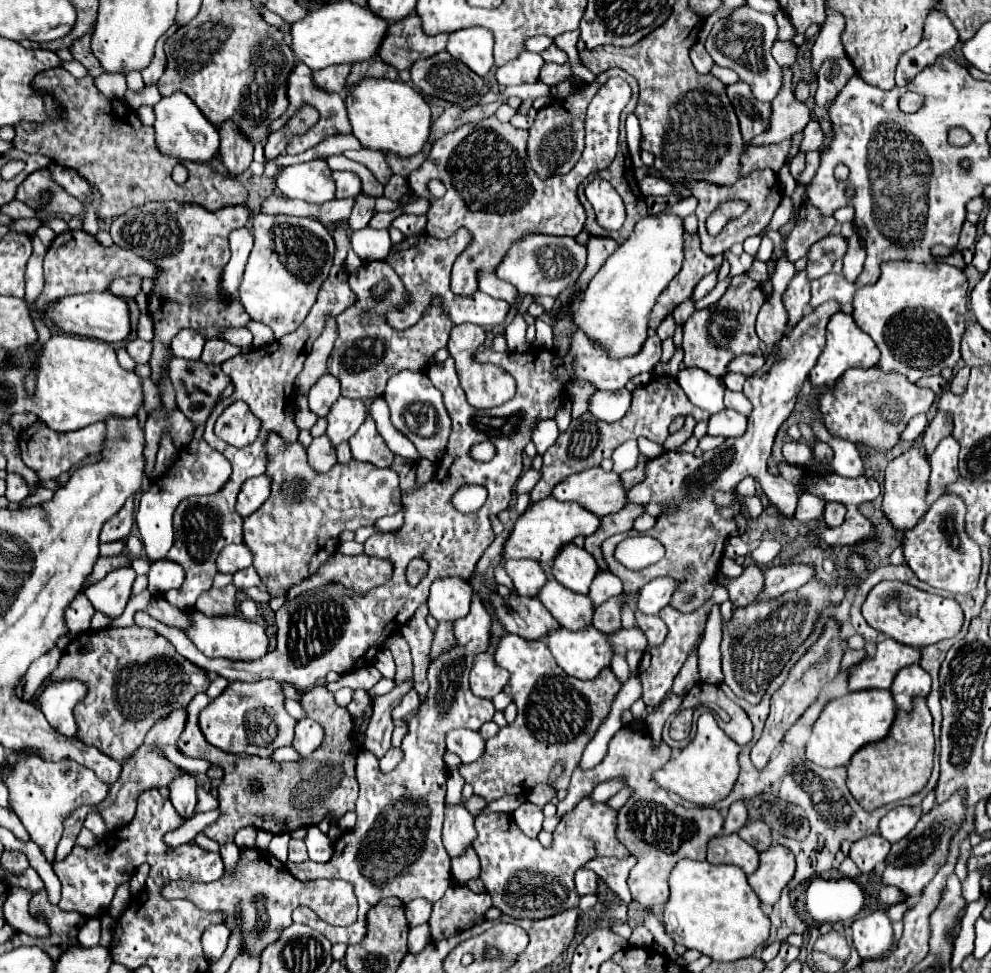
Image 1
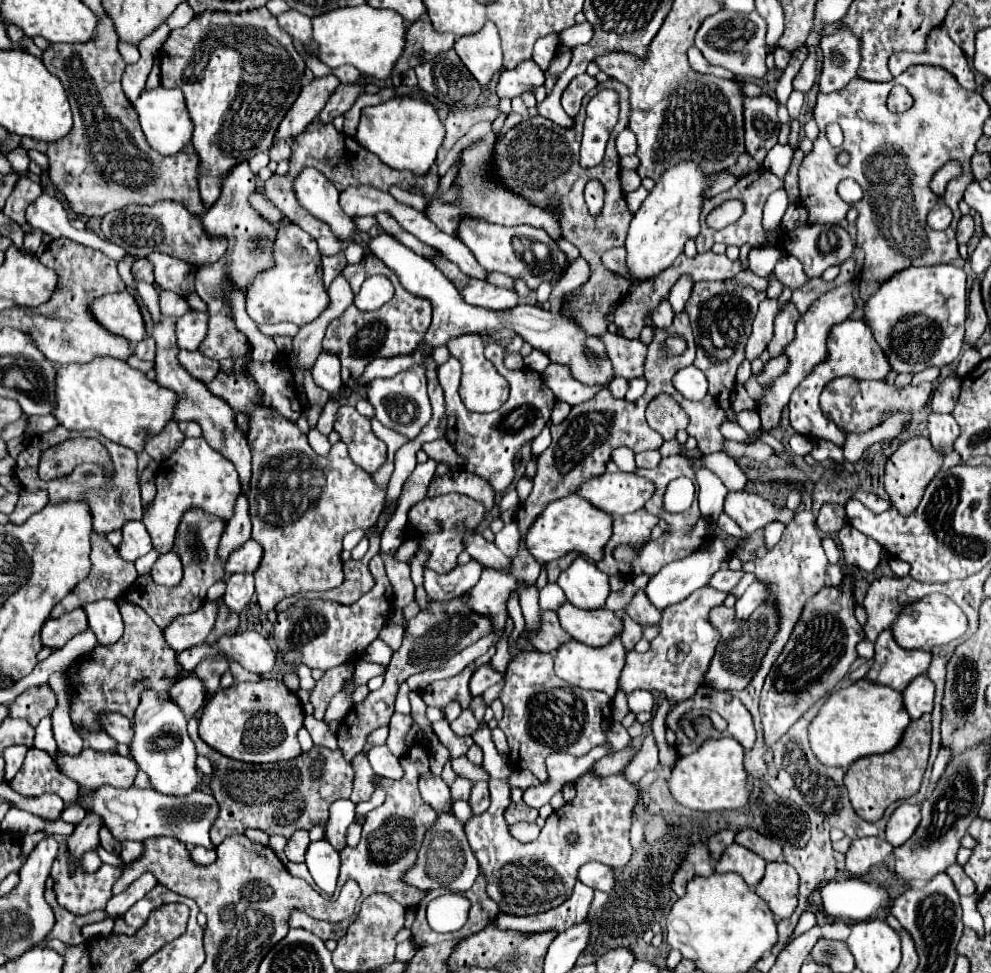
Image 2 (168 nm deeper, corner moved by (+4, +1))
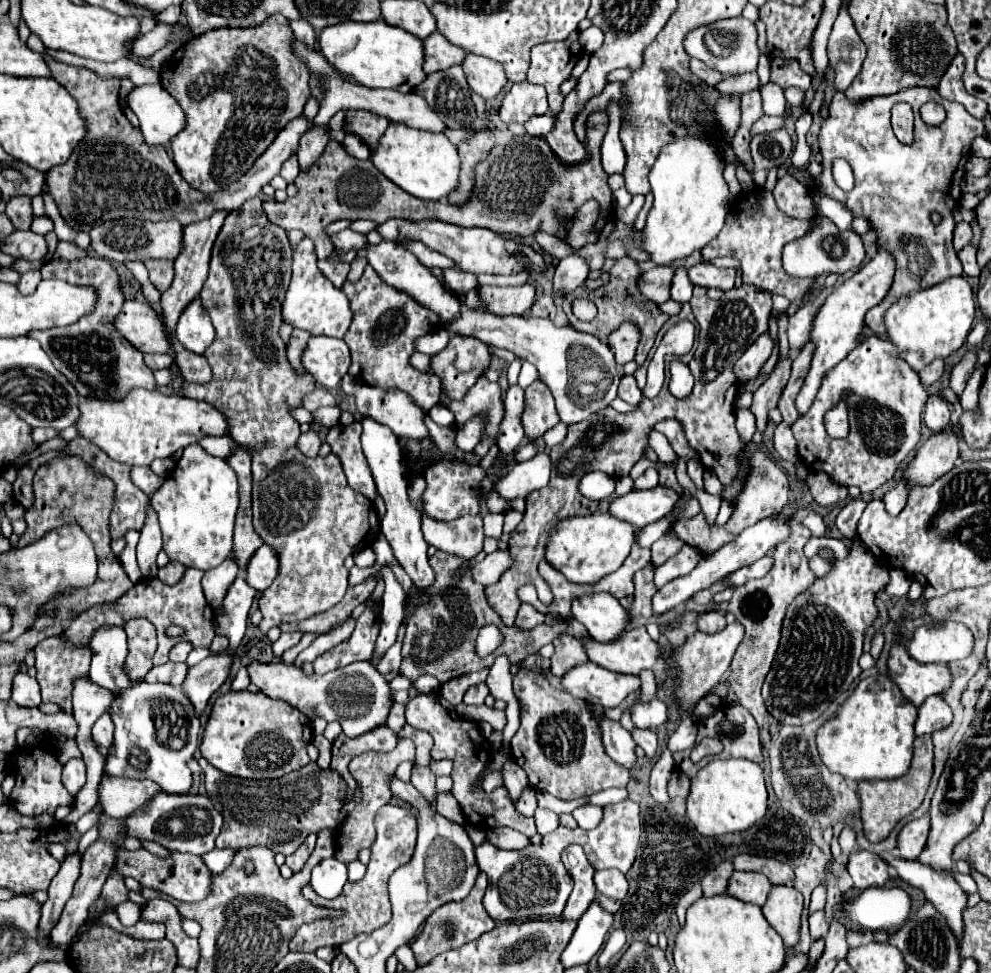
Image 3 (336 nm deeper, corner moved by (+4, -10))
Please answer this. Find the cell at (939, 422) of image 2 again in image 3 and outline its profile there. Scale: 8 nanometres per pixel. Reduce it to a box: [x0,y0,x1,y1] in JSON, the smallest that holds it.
[924,392,950,432]

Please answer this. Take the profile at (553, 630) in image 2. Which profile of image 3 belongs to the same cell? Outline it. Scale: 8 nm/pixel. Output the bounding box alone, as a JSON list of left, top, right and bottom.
[550,636,588,676]

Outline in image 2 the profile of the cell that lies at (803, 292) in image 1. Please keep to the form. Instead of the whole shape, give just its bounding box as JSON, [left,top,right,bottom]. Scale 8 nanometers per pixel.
[768,303,798,357]

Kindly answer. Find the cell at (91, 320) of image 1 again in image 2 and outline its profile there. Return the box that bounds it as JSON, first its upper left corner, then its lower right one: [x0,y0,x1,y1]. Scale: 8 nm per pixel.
[90,291,146,347]

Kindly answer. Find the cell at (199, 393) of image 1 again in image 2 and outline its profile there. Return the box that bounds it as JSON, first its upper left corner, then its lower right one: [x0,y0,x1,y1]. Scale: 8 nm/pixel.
[178,351,220,383]

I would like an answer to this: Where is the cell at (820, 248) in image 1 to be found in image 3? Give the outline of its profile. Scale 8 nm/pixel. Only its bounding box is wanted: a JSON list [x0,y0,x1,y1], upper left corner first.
[784,216,864,278]

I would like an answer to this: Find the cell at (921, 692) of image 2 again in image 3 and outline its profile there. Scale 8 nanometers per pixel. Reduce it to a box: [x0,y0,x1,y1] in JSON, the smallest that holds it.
[916,696,952,736]

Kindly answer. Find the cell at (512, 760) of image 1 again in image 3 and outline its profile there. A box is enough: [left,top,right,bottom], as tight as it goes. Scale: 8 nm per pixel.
[510,668,630,800]

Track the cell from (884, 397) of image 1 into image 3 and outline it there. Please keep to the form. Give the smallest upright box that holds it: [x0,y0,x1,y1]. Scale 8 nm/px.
[826,402,848,438]

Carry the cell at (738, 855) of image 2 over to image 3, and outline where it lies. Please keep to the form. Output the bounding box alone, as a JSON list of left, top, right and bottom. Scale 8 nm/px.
[728,872,770,906]

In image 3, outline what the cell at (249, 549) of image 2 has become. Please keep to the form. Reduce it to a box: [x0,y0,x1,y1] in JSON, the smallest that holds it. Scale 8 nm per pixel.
[246,544,280,592]

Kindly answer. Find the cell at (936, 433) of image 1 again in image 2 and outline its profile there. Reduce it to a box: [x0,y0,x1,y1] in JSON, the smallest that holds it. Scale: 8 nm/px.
[930,377,960,413]

